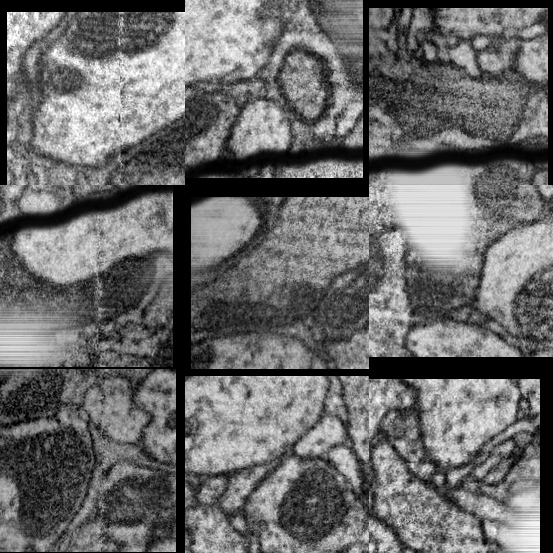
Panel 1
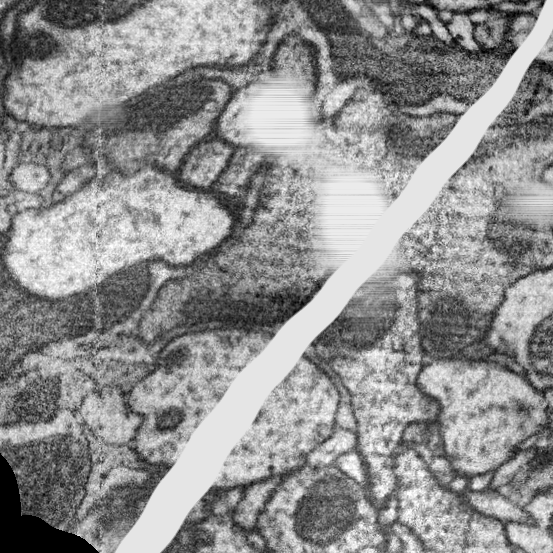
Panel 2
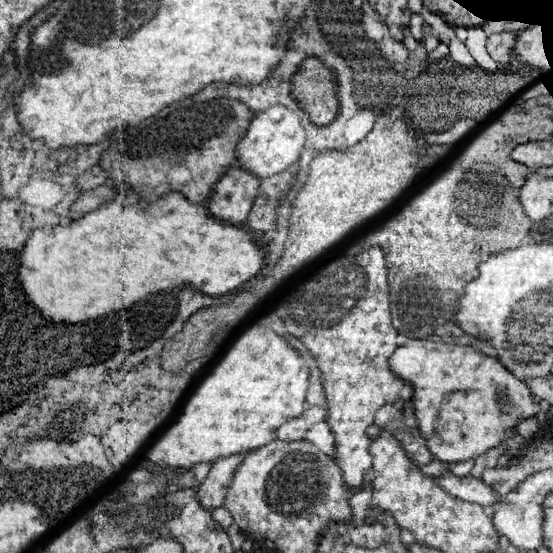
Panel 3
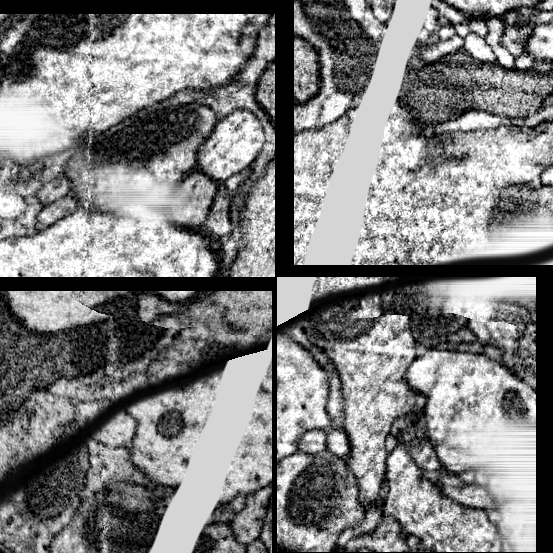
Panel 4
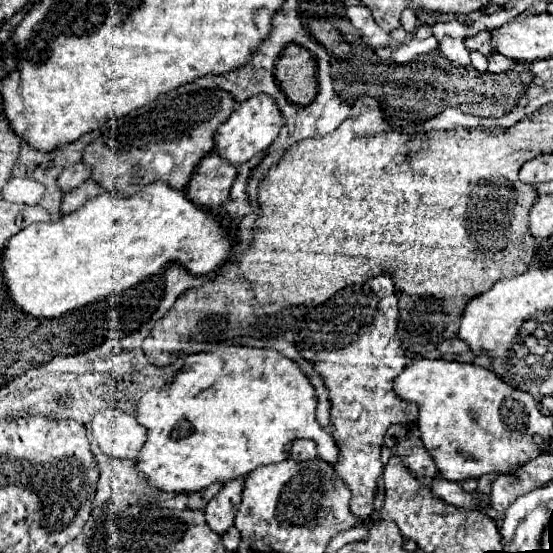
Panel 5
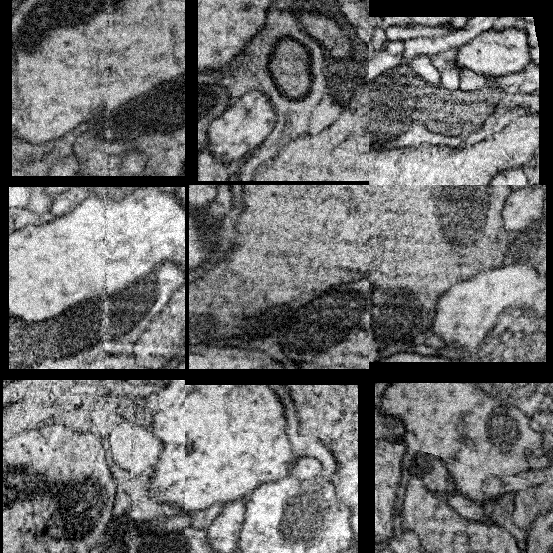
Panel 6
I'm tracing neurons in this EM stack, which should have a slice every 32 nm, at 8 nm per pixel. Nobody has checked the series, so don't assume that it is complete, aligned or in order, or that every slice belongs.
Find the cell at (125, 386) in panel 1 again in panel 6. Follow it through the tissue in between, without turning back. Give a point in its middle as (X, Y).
(133, 449)

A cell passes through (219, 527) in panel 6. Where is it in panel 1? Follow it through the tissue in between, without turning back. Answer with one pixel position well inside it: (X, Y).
(242, 486)

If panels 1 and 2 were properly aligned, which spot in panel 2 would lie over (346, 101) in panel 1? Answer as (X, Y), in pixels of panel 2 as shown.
(338, 81)

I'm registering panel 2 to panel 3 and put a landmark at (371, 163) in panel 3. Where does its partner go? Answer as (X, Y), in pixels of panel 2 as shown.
(344, 137)

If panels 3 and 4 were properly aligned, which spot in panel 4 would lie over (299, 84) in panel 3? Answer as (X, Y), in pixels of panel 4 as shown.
(266, 87)

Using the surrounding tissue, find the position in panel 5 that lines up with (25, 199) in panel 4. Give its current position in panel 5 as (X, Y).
(51, 183)

